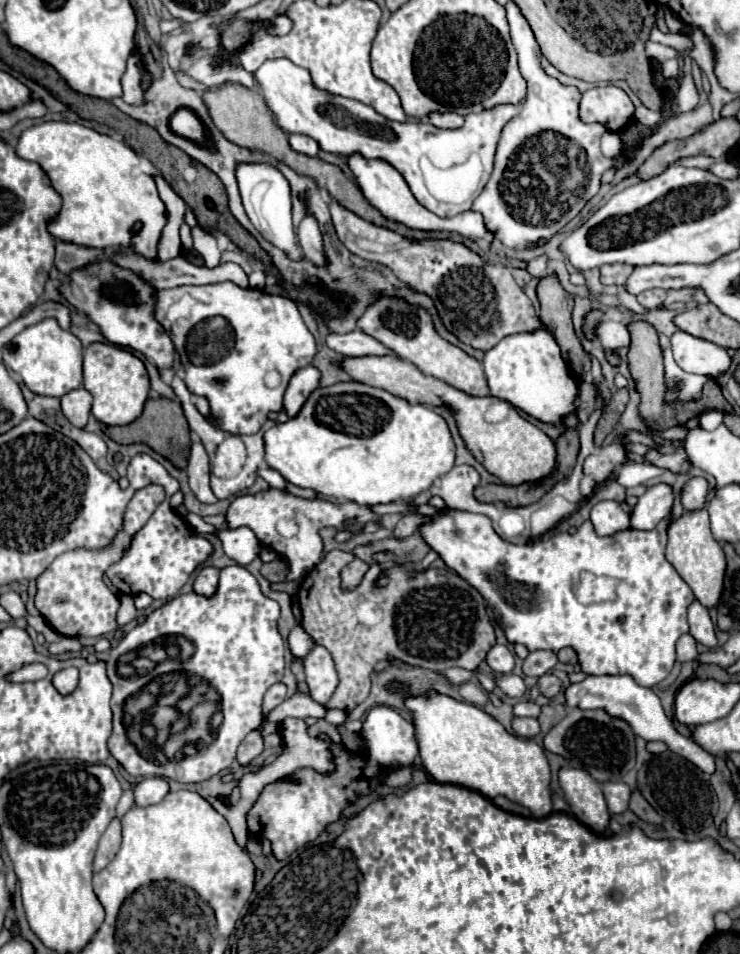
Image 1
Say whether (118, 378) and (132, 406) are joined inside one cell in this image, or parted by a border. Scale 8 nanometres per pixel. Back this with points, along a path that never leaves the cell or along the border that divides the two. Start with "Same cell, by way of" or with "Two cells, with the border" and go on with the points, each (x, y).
Same cell, by way of (124, 392)

